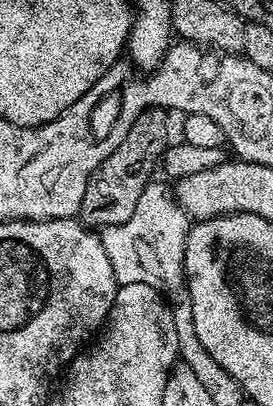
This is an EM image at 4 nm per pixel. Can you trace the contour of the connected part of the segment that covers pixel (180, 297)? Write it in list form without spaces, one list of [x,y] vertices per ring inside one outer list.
[[[153,180],[138,196],[134,216],[117,226],[108,226],[100,234],[100,242],[110,256],[110,268],[121,286],[126,284],[150,284],[158,293],[163,294],[170,303],[174,316],[174,328],[178,332],[178,358],[198,375],[198,381],[206,387],[208,382],[216,382],[216,374],[222,371],[218,364],[202,348],[198,332],[194,332],[194,312],[188,299],[188,287],[184,276],[184,249],[190,229],[190,219],[176,201],[173,191],[163,186],[165,183]]]

